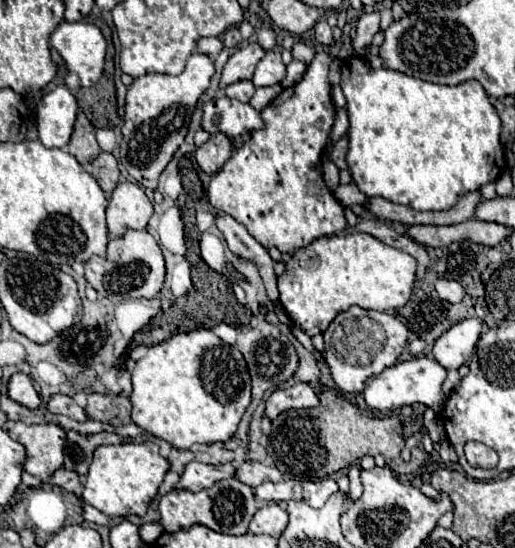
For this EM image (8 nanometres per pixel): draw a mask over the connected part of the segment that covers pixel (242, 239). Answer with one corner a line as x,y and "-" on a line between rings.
217,216
217,228
223,232
227,246
233,254
249,258
249,260
259,264
259,272
261,272
261,278
265,282
269,300
273,304
277,304
279,310
285,314
285,310
279,302
277,280
275,280
275,274
273,274
273,260
267,254
267,250
261,244
257,244
257,240
253,240
253,236
249,236
249,232
239,222
235,222
231,216

